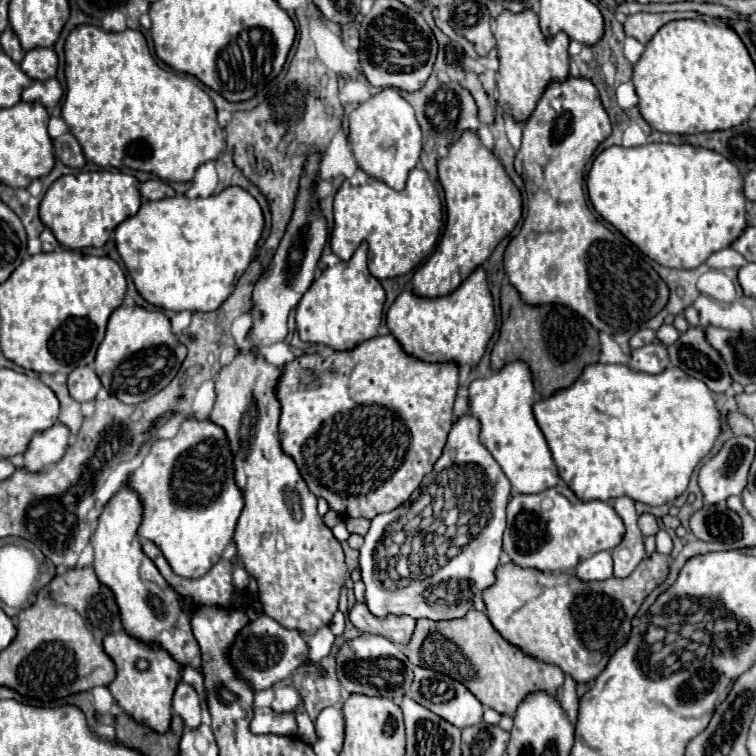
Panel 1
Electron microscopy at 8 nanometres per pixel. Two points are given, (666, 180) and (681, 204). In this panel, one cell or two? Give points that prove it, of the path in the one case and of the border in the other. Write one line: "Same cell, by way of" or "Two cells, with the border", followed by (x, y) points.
Same cell, by way of (679, 191)

